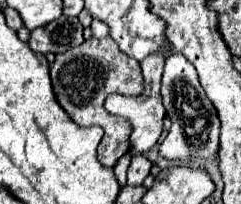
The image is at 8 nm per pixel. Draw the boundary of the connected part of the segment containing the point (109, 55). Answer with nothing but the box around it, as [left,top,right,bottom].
[51,36,143,168]

